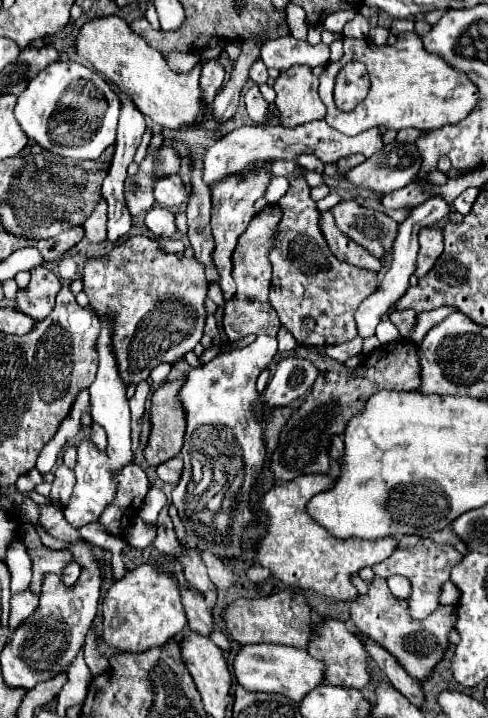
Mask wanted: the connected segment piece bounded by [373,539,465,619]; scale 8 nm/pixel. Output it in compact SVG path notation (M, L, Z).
M421 539L415 547L411 549L397 549L389 559L373 565L375 575L405 575L411 585L413 585L413 593L409 595L409 609L411 615L415 619L425 619L427 615L431 615L441 603L439 603L439 595L441 595L441 587L445 581L449 581L449 573L451 569L463 559L465 555L461 555L453 545L435 545L431 539Z

